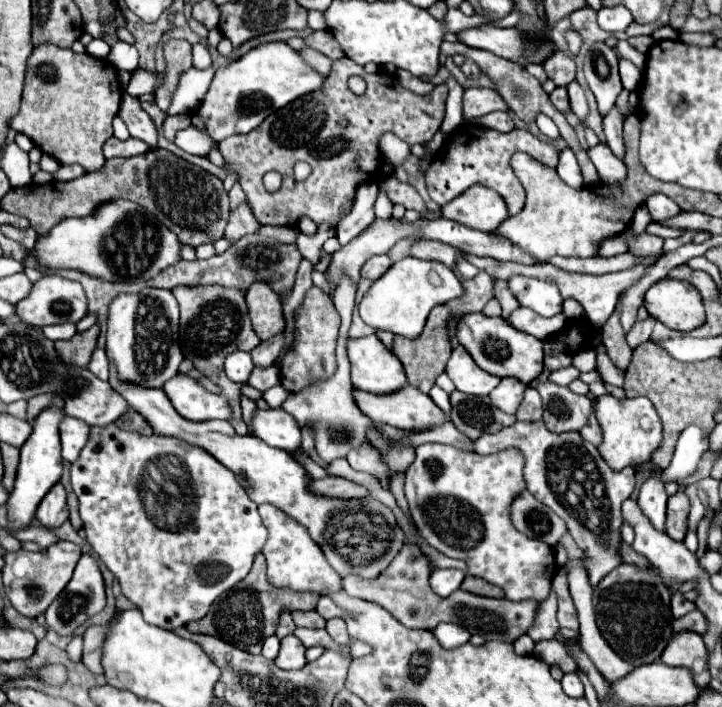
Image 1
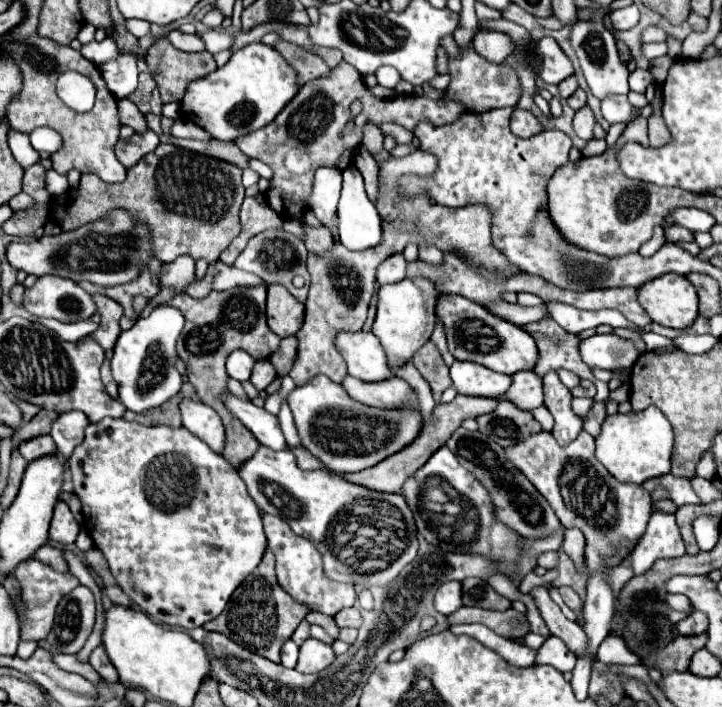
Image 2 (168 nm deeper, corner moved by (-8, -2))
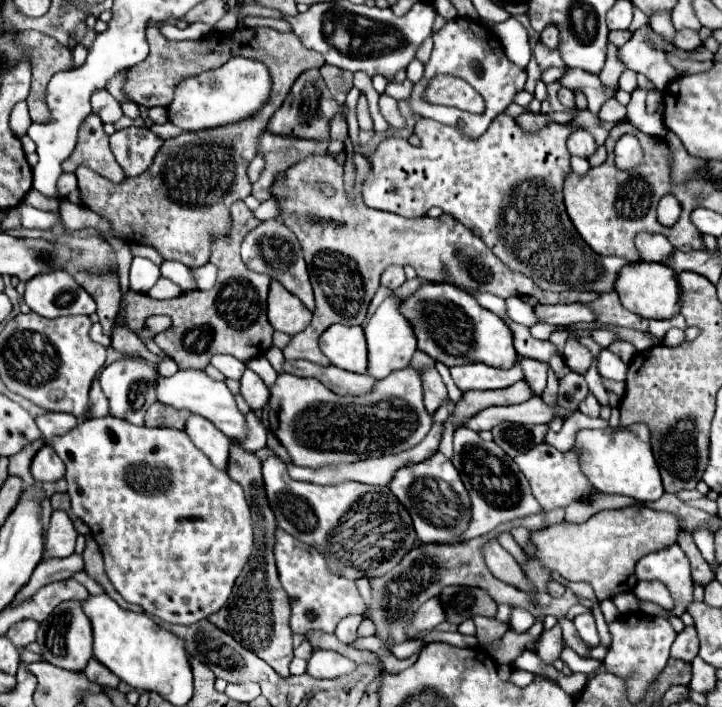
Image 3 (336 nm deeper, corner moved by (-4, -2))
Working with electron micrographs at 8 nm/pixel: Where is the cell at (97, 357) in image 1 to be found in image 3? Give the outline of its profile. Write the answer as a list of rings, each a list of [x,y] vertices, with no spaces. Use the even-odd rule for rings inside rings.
[[[94,378],[94,382],[92,382],[90,402],[92,402],[92,406],[90,406],[90,408],[92,408],[92,410],[90,410],[92,418],[102,418],[102,416],[106,416],[106,414],[110,412],[108,398],[104,396],[104,392],[102,392],[102,388],[100,388],[100,380],[98,380],[98,378]]]

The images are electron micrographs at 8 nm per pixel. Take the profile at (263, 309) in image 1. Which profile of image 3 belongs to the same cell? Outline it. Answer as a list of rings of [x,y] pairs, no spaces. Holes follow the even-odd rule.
[[[278,282],[270,284],[268,292],[268,320],[274,330],[284,334],[298,334],[310,324],[312,312],[290,292],[286,292]]]

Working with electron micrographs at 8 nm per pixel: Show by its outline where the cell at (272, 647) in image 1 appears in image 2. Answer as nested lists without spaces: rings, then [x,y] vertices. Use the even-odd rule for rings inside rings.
[[[288,640],[282,648],[282,666],[294,668],[296,662],[298,662],[298,646],[292,640]]]

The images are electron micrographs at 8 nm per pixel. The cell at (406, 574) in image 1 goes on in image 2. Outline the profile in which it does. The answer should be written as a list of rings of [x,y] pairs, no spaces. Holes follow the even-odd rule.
[[[462,606],[458,612],[448,616],[450,624],[462,624],[462,622],[478,622],[494,630],[496,634],[504,638],[518,638],[528,634],[528,620],[524,614],[518,614],[514,608],[508,608],[506,612],[494,612],[494,610],[482,610],[482,608],[468,608]]]

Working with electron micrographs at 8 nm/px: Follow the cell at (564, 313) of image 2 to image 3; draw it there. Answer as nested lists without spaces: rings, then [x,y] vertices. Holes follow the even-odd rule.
[[[568,330],[568,332],[570,332],[572,336],[568,338],[562,356],[564,356],[564,362],[568,364],[570,370],[582,374],[584,370],[588,370],[588,366],[590,366],[594,360],[594,356],[586,347],[578,342],[578,338],[574,336],[574,330]]]

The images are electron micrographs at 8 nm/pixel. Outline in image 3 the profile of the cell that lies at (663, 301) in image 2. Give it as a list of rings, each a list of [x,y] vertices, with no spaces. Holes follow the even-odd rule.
[[[640,262],[640,264],[634,264],[634,268],[626,268],[626,272],[618,276],[616,292],[620,296],[622,306],[642,318],[670,320],[676,314],[680,314],[680,308],[682,308],[682,290],[674,270],[658,262]]]

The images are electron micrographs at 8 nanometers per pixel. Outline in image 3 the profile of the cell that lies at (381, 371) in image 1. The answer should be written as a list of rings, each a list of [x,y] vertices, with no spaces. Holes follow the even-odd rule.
[[[332,324],[320,336],[320,350],[342,370],[356,374],[364,374],[368,370],[368,344],[360,326]]]

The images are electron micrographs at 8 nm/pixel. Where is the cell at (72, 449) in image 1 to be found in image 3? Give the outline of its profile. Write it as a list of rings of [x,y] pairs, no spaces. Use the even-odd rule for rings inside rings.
[[[48,412],[48,414],[44,414],[44,416],[38,416],[38,418],[36,418],[36,424],[38,424],[40,432],[44,434],[46,442],[50,442],[54,436],[60,436],[60,434],[70,432],[70,430],[78,424],[78,420],[76,420],[74,416],[70,416],[70,414]]]

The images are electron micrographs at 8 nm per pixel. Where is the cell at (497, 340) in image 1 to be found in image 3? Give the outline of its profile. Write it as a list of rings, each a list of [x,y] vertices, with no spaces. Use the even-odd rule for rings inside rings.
[[[424,284],[402,304],[402,314],[414,324],[418,350],[450,366],[482,362],[494,368],[512,368],[518,360],[514,334],[500,316],[482,308],[468,292],[452,284]]]

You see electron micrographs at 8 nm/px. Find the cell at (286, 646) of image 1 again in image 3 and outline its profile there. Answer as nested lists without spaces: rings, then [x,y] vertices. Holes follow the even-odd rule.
[[[314,650],[310,660],[308,660],[308,666],[306,666],[306,672],[314,678],[332,678],[332,676],[342,676],[342,674],[348,674],[354,670],[354,662],[344,658],[342,654],[338,652],[332,652],[332,650]]]

